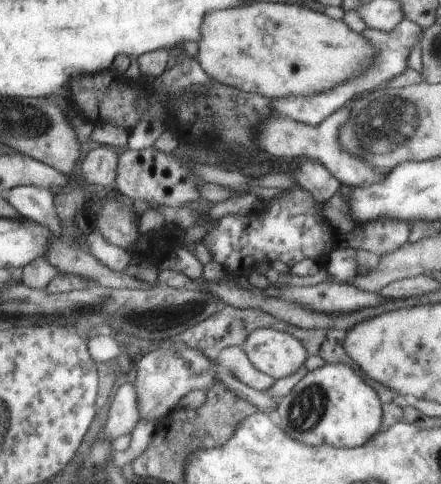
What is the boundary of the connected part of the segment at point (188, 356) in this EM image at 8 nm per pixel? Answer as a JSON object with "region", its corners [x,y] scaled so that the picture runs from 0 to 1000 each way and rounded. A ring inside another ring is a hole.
{"region":[[[390,713],[383,721],[340,725],[322,736],[311,758],[302,795],[313,833],[315,868],[331,862],[347,868],[347,874],[401,843],[408,824],[431,808],[451,806],[465,812],[490,787],[488,771],[497,760],[490,750],[467,742],[454,723],[397,721]]]}

